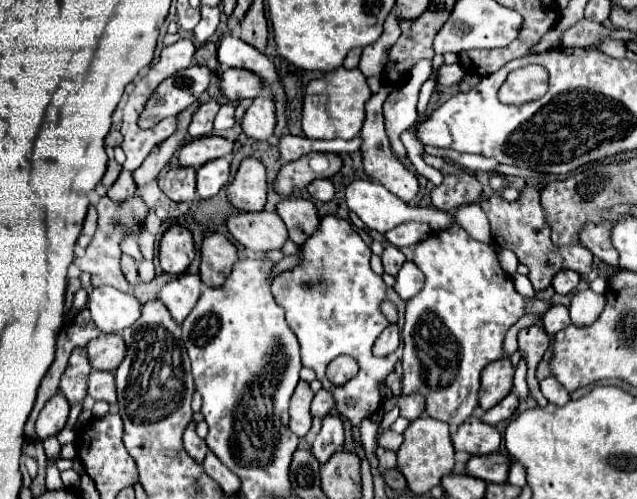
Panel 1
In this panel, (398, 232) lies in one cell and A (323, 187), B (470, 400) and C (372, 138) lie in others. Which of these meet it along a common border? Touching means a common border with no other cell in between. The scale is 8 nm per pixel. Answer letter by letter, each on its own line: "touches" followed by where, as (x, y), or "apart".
A: apart
B: touches (422, 240)
C: apart

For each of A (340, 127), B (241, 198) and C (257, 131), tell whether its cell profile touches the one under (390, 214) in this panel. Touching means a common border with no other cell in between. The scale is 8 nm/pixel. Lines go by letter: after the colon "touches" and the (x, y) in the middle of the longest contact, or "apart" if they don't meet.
A: apart
B: apart
C: apart

